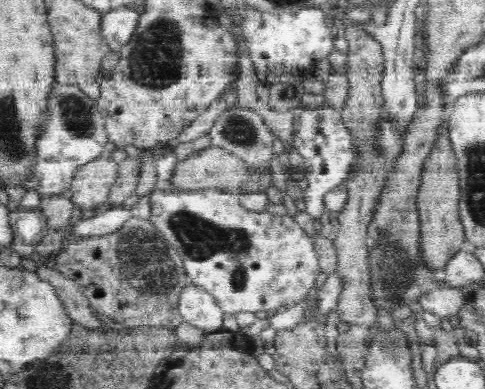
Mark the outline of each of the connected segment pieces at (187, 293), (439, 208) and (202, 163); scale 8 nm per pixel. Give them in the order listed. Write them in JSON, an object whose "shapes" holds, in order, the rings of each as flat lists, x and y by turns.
{"shapes":[[[190,284,181,292,179,313,188,324,207,334,222,329,225,312,213,296]],[[448,118,436,126,436,138,428,156,422,162,420,184,417,192,417,205,421,220,421,245,424,249,424,261,428,266,441,273,444,264,461,251,465,239,465,226,459,213,461,184,459,179,458,157,453,150,449,133]],[[214,144,181,160,176,165,173,177,170,180,176,188,182,190,220,188,235,195,241,195,246,192,266,191,267,188,274,184,270,161,248,164,243,158,236,156,233,152]]]}

